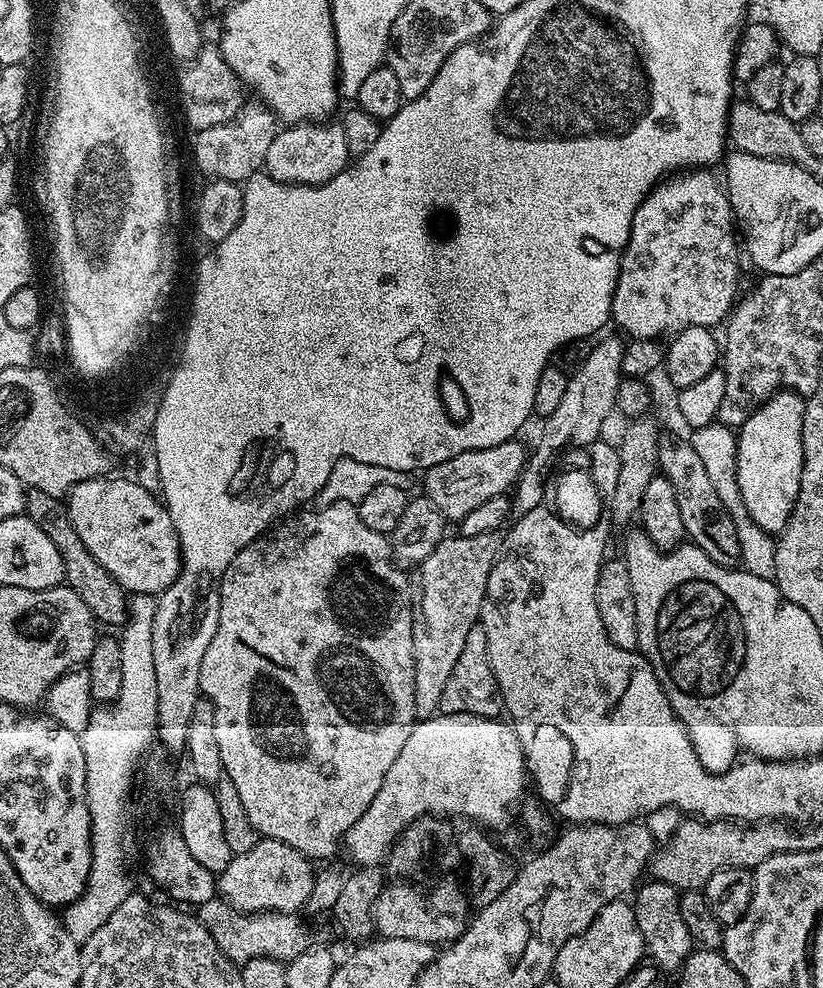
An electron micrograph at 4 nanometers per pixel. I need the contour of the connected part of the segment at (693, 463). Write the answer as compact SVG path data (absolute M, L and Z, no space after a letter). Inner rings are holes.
M663 441L659 448L658 468L674 486L685 535L712 561L724 567L735 567L740 561L736 521L726 510L718 490L711 485L706 466L691 443Z

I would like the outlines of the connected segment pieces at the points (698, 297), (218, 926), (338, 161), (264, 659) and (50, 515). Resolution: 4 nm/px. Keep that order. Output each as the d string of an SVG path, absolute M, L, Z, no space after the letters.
M681 170L669 175L638 206L628 241L620 252L620 273L612 299L610 320L621 328L621 333L629 332L632 338L660 338L663 332L675 334L690 326L712 328L732 311L738 296L736 263L740 256L742 260L738 228L723 183L708 172Z
M214 898L210 902L199 905L198 919L202 926L218 942L222 954L243 966L250 958L274 958L285 962L298 958L302 950L313 947L314 940L308 933L306 925L295 912L239 912L232 908L223 898Z
M292 122L281 127L266 150L263 171L283 184L325 184L334 178L348 167L350 157L343 123L328 123L332 122Z
M338 501L325 508L313 507L312 512L304 511L308 510L297 511L295 514L273 524L267 532L263 532L258 539L250 542L250 546L243 548L234 558L234 562L230 562L226 574L222 574L220 579L218 630L214 630L214 639L206 650L206 658L202 658L200 691L203 699L213 704L214 733L218 740L218 747L221 750L223 775L228 776L230 782L234 782L234 790L238 790L238 799L242 801L242 806L246 809L246 818L250 818L250 826L254 826L254 830L261 837L286 842L286 846L294 846L294 850L298 850L300 855L308 857L313 862L319 862L319 860L326 859L327 856L335 854L336 847L338 849L341 847L344 835L350 830L350 826L354 826L354 822L358 822L358 818L362 818L362 814L366 814L366 806L370 806L370 802L374 802L374 794L378 794L378 790L382 790L382 778L386 778L386 770L390 770L390 766L394 766L394 758L398 758L402 746L406 746L406 738L410 738L412 725L417 723L418 717L414 706L414 666L416 663L412 657L414 654L414 634L412 633L413 585L410 583L409 573L393 560L389 537L378 530L370 530L370 526L366 526L366 522L362 522L360 509L357 505L346 501Z
M28 488L25 493L24 512L57 547L62 557L65 583L74 590L74 594L78 594L78 598L82 598L82 602L86 602L92 617L101 625L123 625L128 619L129 593L124 591L124 587L83 545L82 538L78 537L78 532L70 522L67 505L59 497L46 491Z

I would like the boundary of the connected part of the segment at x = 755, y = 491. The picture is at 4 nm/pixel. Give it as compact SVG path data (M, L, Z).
M781 390L746 418L736 437L736 477L748 516L769 534L784 531L802 482L802 418L805 397Z

